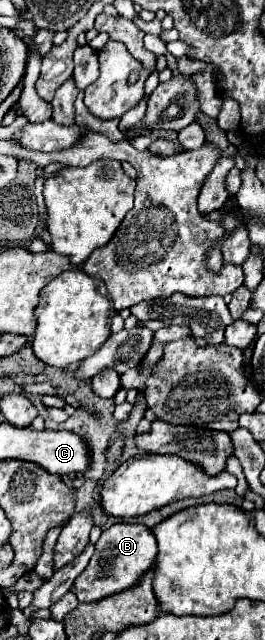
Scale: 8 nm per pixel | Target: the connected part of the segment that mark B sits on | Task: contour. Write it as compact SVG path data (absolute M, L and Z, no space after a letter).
M125 522L113 524L99 536L91 562L87 564L85 572L81 572L81 576L77 576L75 580L77 600L79 602L99 602L107 596L113 596L117 592L137 586L143 574L153 566L155 556L157 556L157 542L155 542L153 532L147 526L125 524Z

